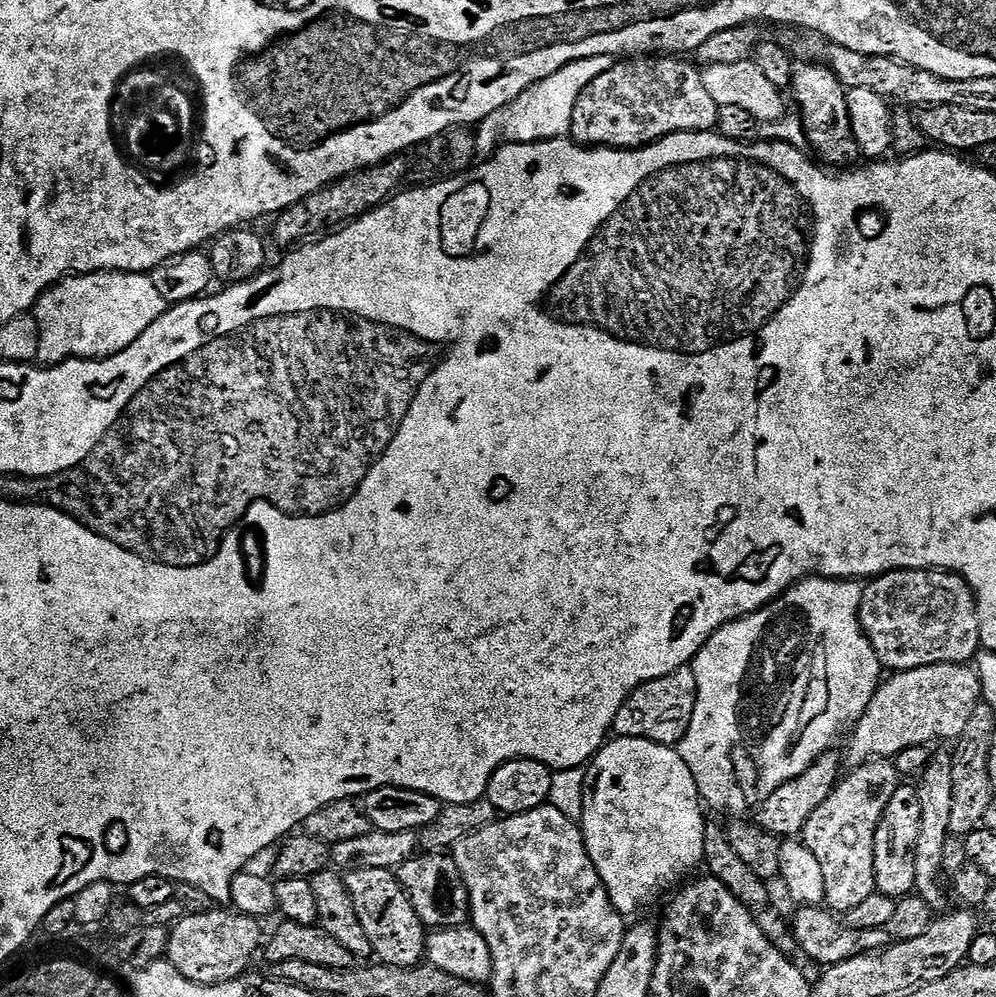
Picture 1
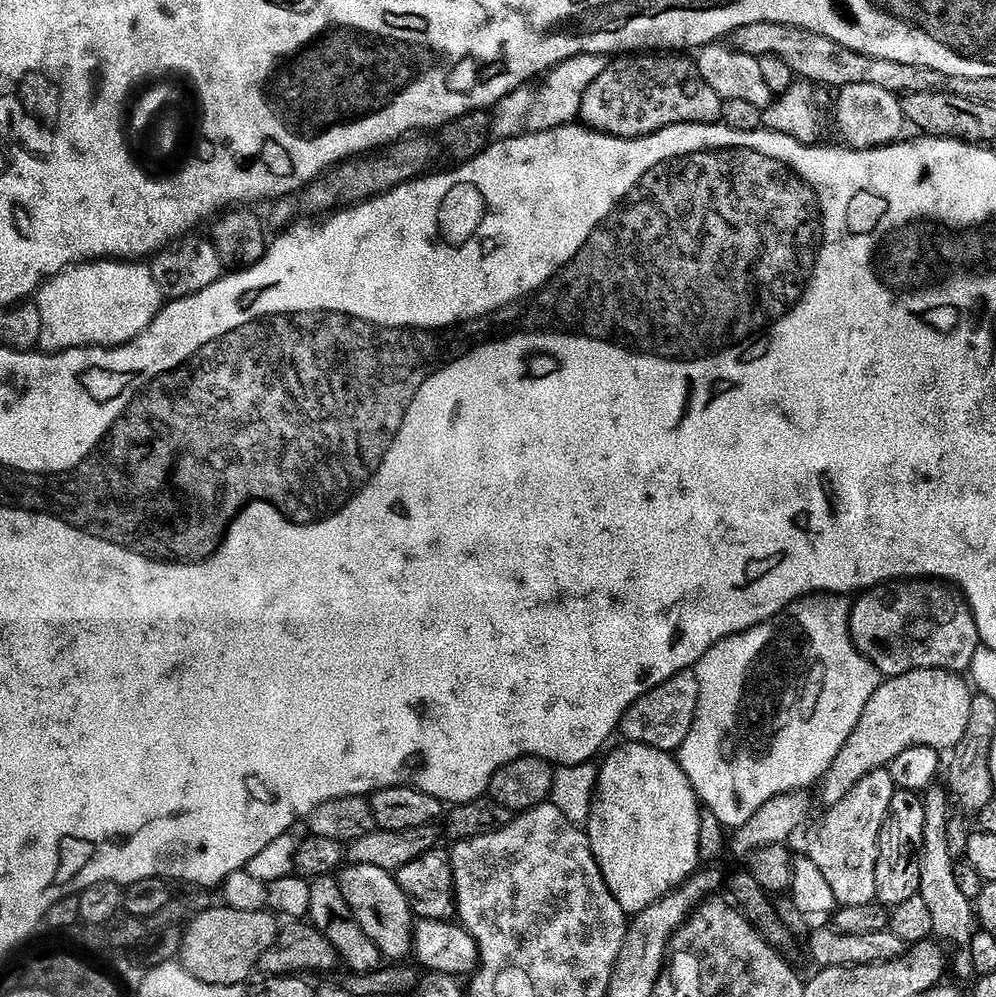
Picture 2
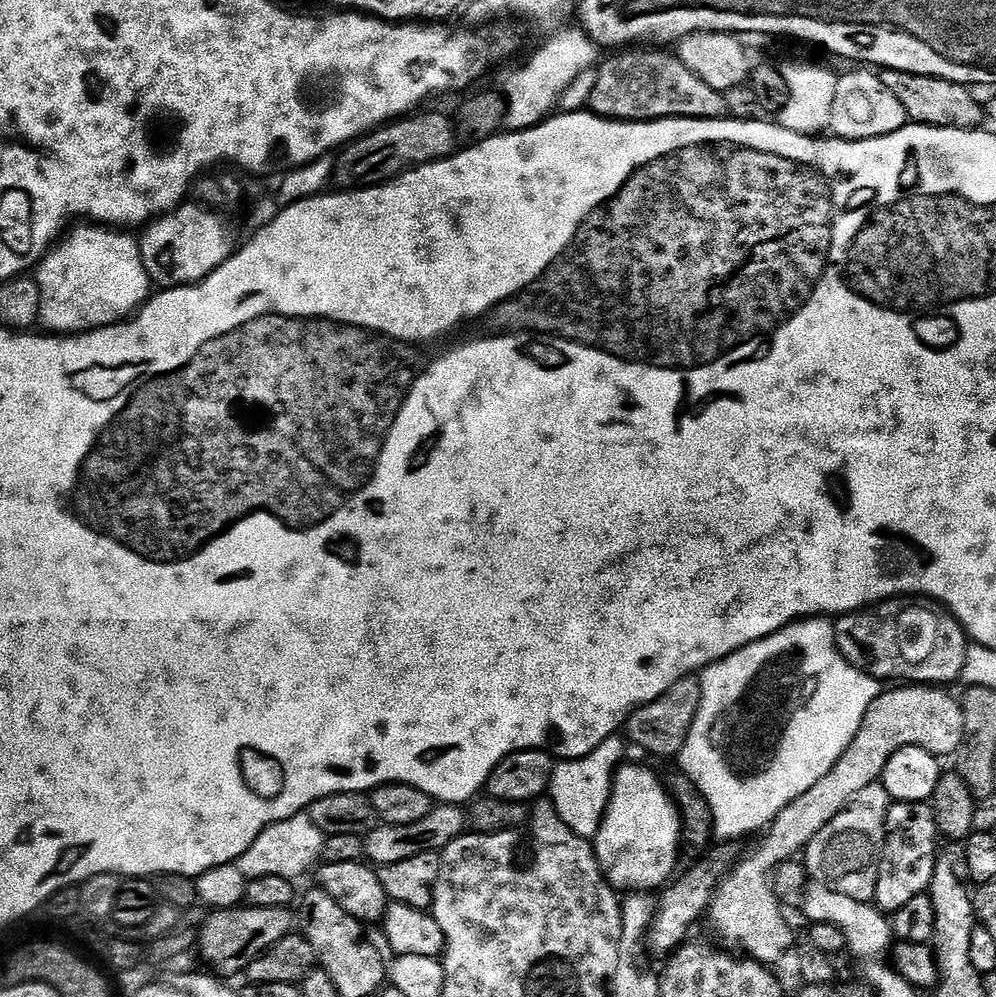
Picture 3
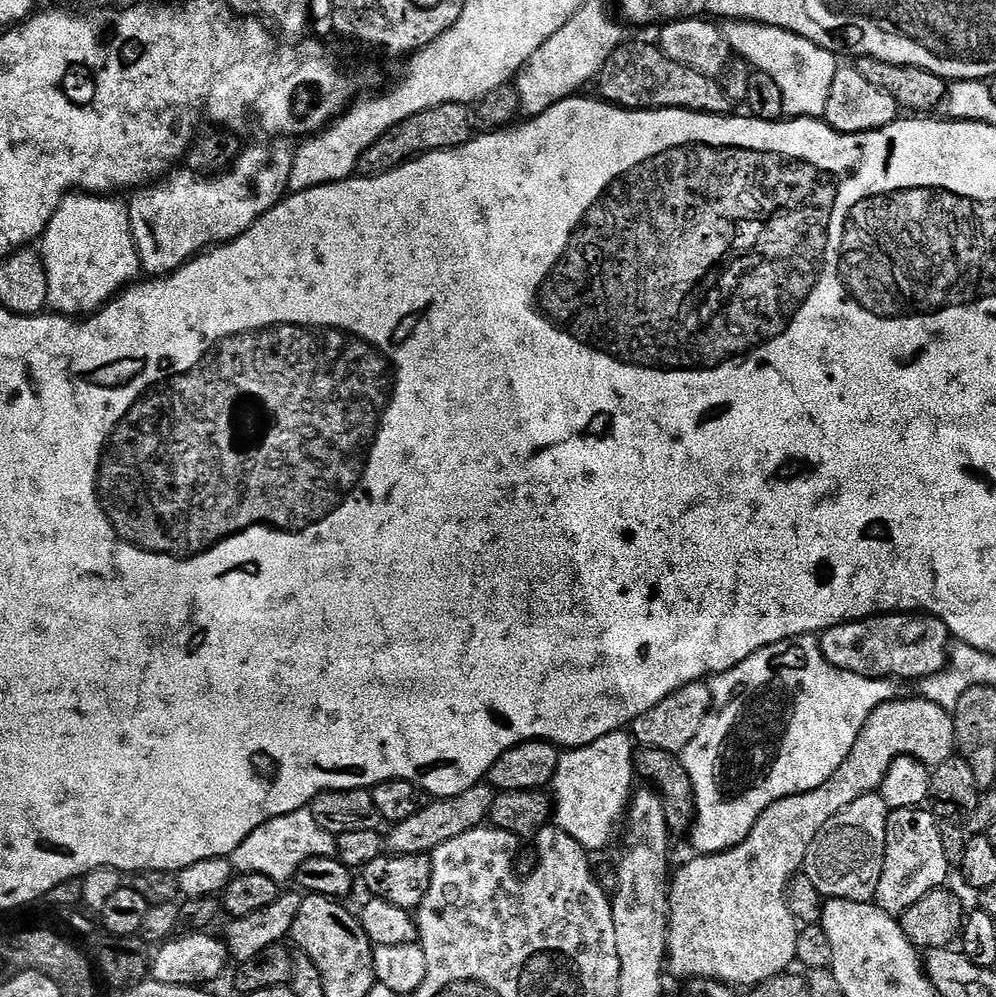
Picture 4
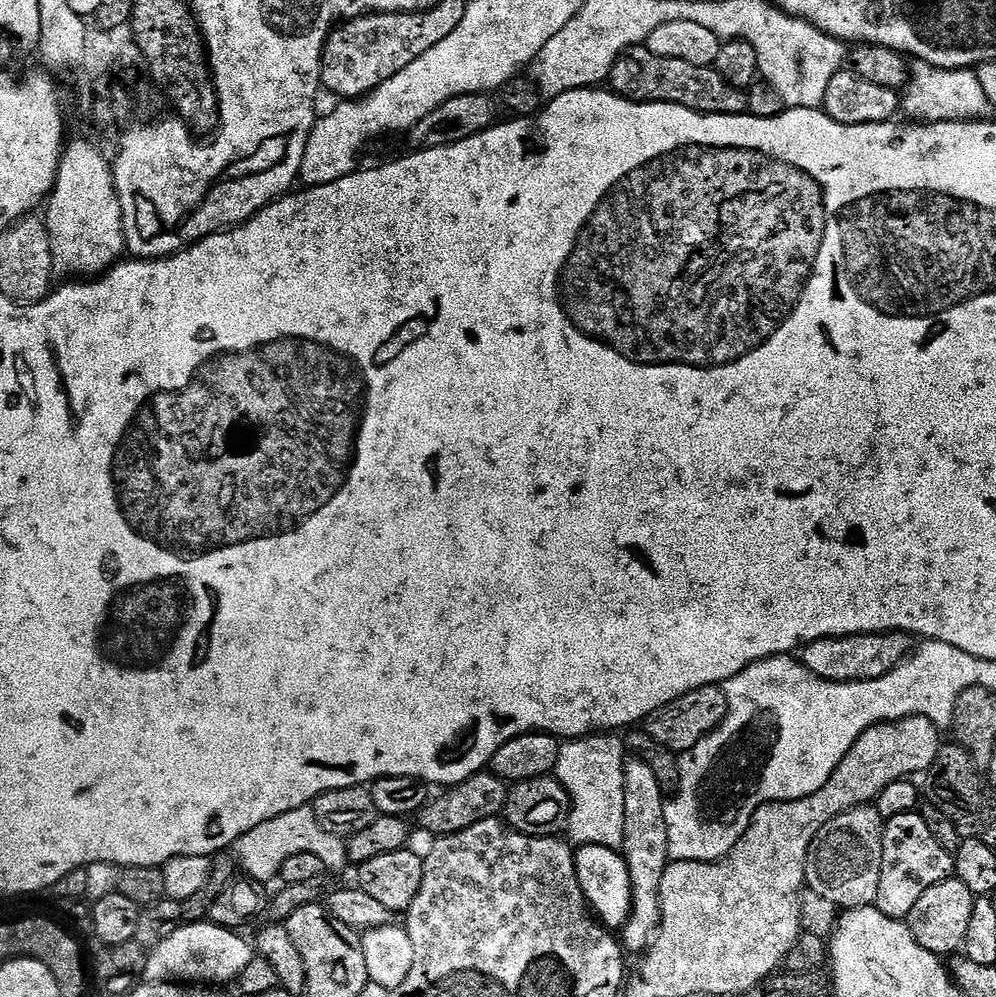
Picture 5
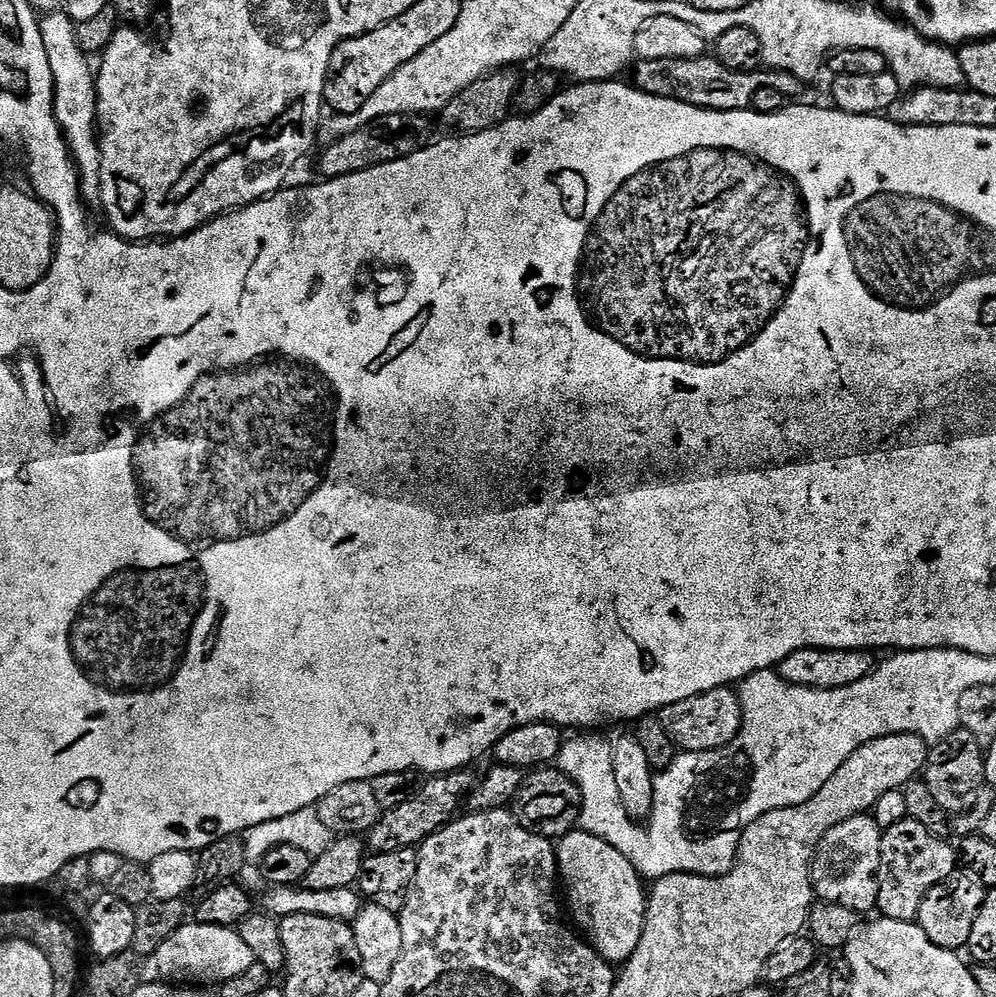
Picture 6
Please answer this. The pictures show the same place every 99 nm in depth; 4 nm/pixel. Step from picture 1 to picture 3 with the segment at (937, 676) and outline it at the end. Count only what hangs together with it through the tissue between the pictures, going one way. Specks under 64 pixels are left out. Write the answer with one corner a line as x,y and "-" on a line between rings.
922,684
893,688
896,688
893,692
881,691
870,710
866,710
866,718
862,718
862,726
858,726
854,742
846,746
842,758
834,762
826,778
819,779
810,790
806,790
806,794
794,798
786,810
777,814
759,837
760,845
749,856
747,853
720,881
706,916
709,921
712,919
713,930
725,940
725,945
733,944
728,946
765,966
776,966
794,948
792,928
784,917
785,909
774,894
772,885
772,874
777,866
799,857
814,834
818,834
826,822
838,818
858,790
866,790
866,786
877,783
891,755
900,747
922,747
939,758
959,753
960,743
964,740
964,715
959,699
948,693
951,691

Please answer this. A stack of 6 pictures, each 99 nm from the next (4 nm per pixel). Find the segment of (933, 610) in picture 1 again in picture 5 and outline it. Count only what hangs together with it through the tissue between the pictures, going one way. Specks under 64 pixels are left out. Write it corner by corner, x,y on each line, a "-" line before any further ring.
875,632
861,636
827,636
803,645
802,662
818,678
830,682
853,684
859,680
877,680
890,674
907,660
914,648
913,637
907,632

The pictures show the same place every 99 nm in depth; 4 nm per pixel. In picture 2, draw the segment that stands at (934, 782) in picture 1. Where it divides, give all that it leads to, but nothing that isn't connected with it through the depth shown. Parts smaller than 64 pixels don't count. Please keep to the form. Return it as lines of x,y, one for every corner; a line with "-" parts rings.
932,786
923,793
926,806
926,834
924,835
924,853
922,854
922,882
920,883
920,896
927,903
930,915
934,922
933,937
937,941
949,940
962,948
962,952
956,956
956,972
960,976
973,975
971,954
967,949
972,936
978,931
978,917
974,907
974,901
962,894
958,882
954,878
954,866
957,857
950,854
950,841
946,830
950,813
948,813
948,800
950,796
943,787

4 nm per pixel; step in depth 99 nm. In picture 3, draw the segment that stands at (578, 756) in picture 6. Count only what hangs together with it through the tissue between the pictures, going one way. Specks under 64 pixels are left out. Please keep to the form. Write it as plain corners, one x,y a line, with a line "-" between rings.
619,735
606,738
606,742
598,746
598,750
590,750
590,754
582,758
560,760
552,769
552,781
547,791
550,803
558,818
562,818
562,822
566,822
566,826
570,826
570,830
574,830
574,834
584,840
592,840
602,826
602,818
606,814
612,793
612,780
616,777
616,769
621,767
625,759
625,741
620,739

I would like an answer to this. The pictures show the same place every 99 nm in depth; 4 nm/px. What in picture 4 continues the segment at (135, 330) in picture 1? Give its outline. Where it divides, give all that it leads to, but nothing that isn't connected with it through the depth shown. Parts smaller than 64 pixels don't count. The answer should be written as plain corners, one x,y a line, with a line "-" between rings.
68,193
47,224
38,251
46,266
48,308
53,313
73,318
87,318
115,300
141,275
140,255
134,242
127,203
116,198
95,193

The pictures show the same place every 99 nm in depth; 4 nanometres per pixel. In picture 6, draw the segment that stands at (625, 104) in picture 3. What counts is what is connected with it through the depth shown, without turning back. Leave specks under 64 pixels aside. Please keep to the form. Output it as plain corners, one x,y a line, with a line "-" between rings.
705,54
698,58
637,59
635,68
634,84
641,92
715,112
742,112
751,109
754,94
758,94
758,90
763,88
778,90
778,94
786,98
796,98
792,96
798,95
802,88
802,81
788,72
775,70
740,72
738,69
727,69
712,54

